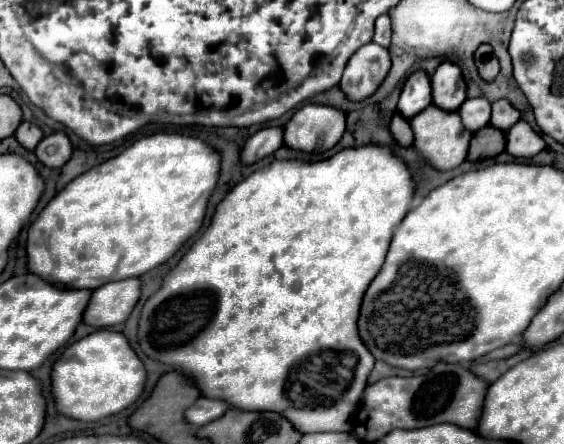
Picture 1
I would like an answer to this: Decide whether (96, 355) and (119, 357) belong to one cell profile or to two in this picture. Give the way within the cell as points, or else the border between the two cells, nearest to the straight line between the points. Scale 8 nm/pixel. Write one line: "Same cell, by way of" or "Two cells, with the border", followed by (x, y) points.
Same cell, by way of (108, 356)

